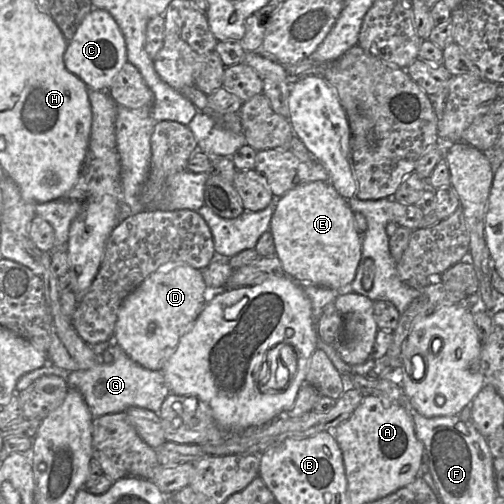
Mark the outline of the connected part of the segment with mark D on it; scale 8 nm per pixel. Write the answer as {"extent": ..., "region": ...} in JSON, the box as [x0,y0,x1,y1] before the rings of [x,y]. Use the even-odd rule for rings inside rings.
{"extent":[114,263,207,371],"region":[[[168,263],[150,274],[122,302],[114,329],[114,342],[136,363],[153,371],[161,371],[176,351],[183,334],[190,330],[207,301],[207,286],[201,270],[185,263]]]}

